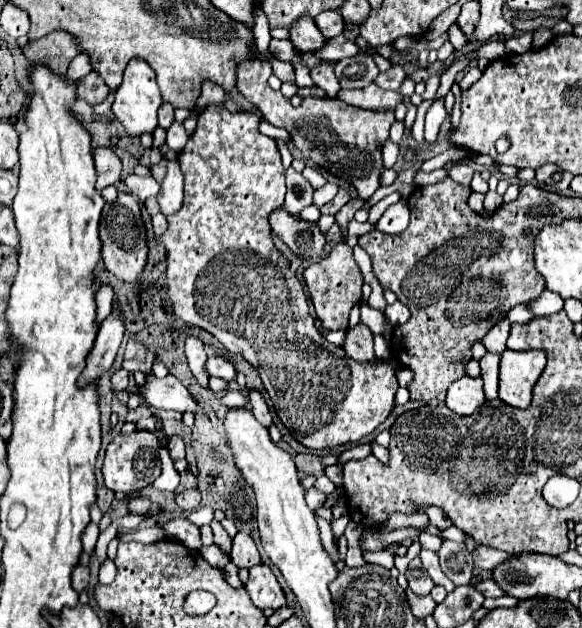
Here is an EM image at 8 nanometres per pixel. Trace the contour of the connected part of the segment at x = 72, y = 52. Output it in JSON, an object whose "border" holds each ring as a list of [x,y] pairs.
{"border":[[[51,32],[39,40],[29,40],[29,44],[23,48],[23,54],[31,62],[41,62],[57,76],[63,76],[69,62],[79,54],[79,44],[67,34]]]}

